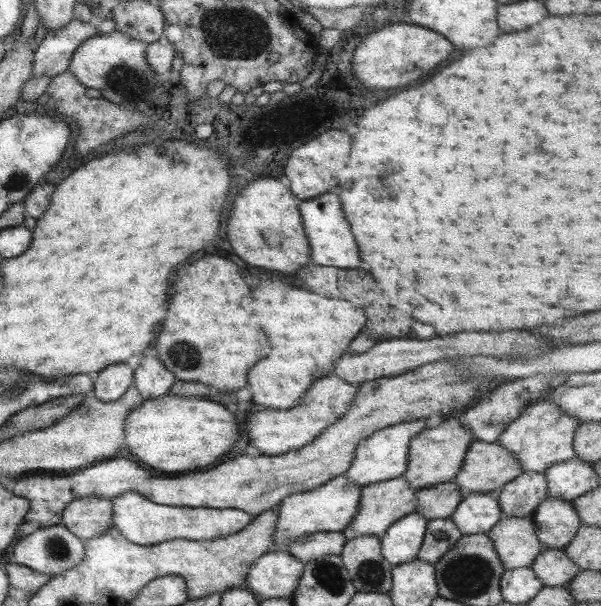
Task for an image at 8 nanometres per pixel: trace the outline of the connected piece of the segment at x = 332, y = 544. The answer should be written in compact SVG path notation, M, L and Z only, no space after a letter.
M315 532L291 541L285 549L294 559L305 564L325 555L340 555L345 542L341 532Z

